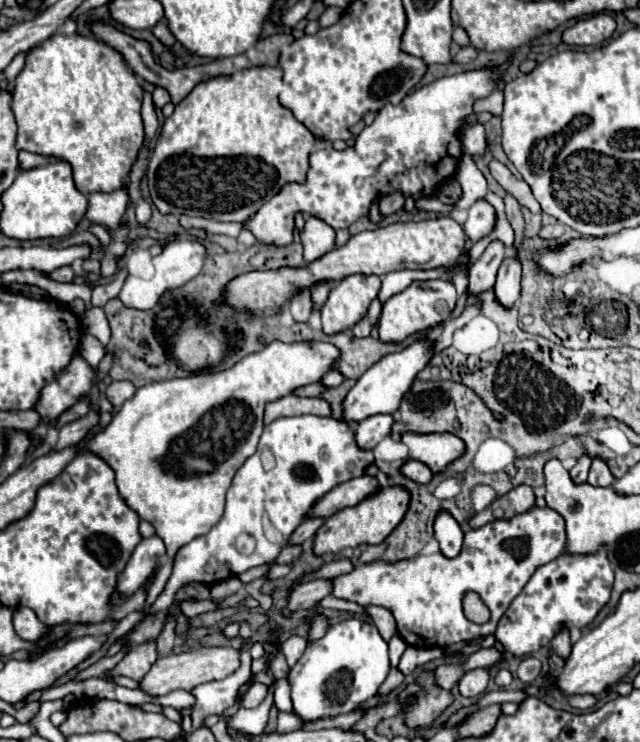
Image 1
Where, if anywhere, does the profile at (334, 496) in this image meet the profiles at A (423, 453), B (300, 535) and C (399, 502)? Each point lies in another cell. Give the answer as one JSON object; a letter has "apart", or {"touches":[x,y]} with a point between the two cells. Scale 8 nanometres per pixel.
{"A":"apart","B":{"touches":[316,517]},"C":{"touches":[354,504]}}

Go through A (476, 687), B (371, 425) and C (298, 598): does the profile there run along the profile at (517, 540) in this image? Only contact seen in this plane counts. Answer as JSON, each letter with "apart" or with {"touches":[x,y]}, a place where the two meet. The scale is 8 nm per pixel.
{"A":"apart","B":"apart","C":{"touches":[332,586]}}

